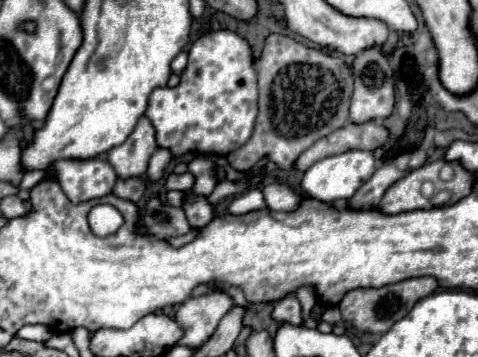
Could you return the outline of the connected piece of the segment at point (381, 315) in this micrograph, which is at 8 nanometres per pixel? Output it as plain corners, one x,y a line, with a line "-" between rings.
424,276
424,278
410,278
410,280
402,280
396,284
388,284
382,288
356,288
350,290
338,304
342,318
352,324
356,330
374,330
376,332
388,332
388,328
392,328
392,324
396,324
396,320
400,320
400,316
408,314
408,308
412,308
412,304
416,304
416,300
422,300
424,296
430,296
432,292
436,292
438,282
432,276

